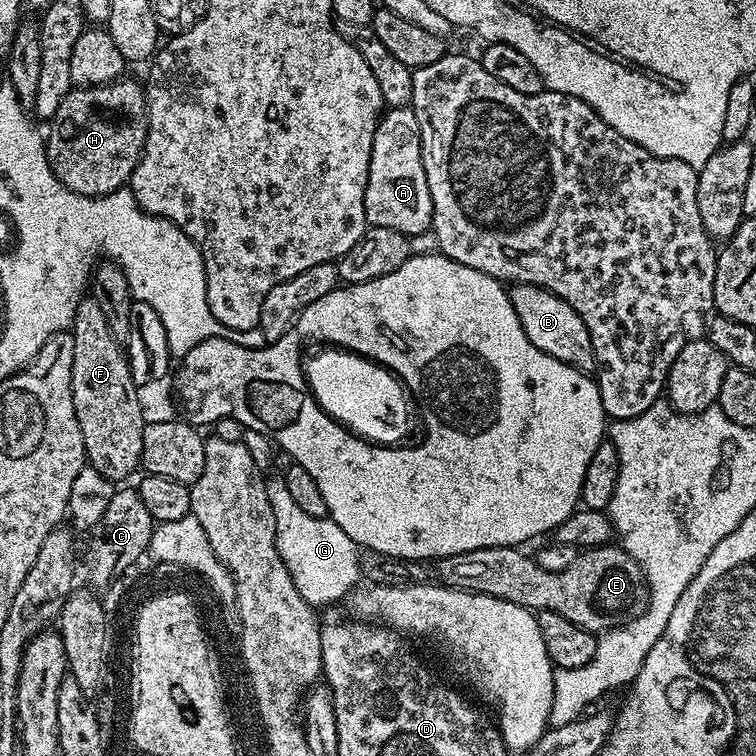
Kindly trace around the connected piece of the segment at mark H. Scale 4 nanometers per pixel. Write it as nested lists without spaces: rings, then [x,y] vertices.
[[[128,79],[73,87],[47,125],[48,161],[56,177],[72,192],[105,196],[131,181],[148,133],[148,97],[143,83]]]

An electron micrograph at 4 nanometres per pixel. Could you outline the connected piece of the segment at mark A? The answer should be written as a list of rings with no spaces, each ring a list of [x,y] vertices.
[[[411,107],[388,108],[376,125],[364,205],[366,218],[373,228],[398,230],[406,237],[431,229],[430,186],[426,182],[426,170],[422,162],[418,118]]]

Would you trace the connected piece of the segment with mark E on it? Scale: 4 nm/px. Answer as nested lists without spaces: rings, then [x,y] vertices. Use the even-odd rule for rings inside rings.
[[[619,546],[583,549],[576,555],[571,566],[566,566],[566,570],[557,572],[542,570],[536,559],[529,553],[527,556],[519,547],[470,550],[466,554],[454,554],[437,560],[434,568],[436,568],[435,579],[446,588],[474,592],[478,596],[502,598],[506,602],[514,602],[514,606],[530,608],[536,614],[542,612],[562,614],[562,618],[574,622],[574,626],[593,634],[603,634],[609,628],[616,628],[619,624],[640,616],[648,605],[648,583],[644,581],[642,570],[638,562],[634,562],[634,558],[630,558],[630,554],[626,554]]]

